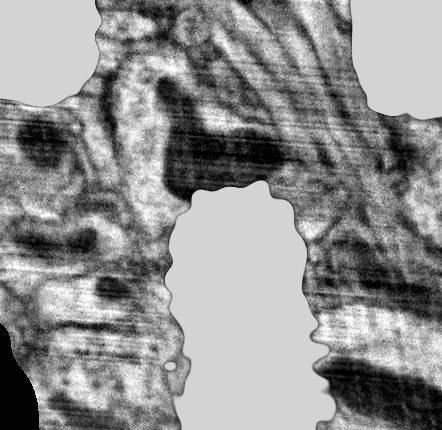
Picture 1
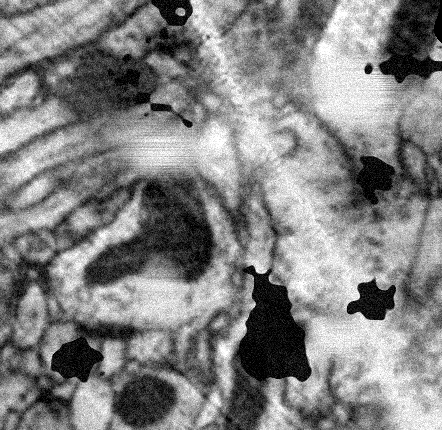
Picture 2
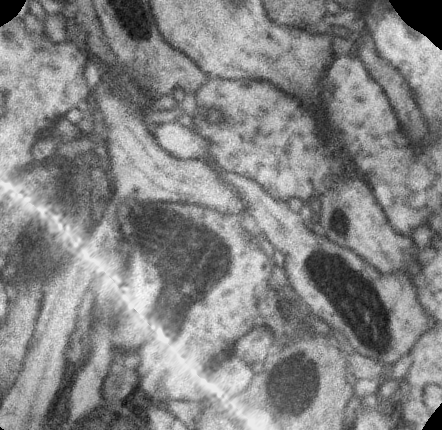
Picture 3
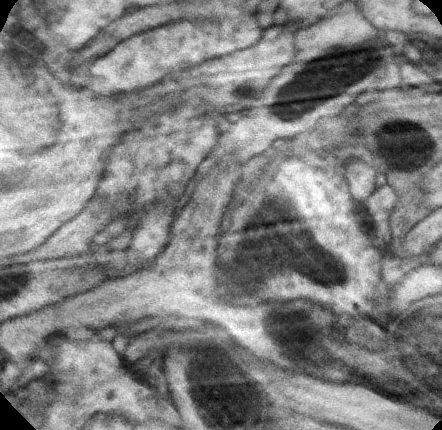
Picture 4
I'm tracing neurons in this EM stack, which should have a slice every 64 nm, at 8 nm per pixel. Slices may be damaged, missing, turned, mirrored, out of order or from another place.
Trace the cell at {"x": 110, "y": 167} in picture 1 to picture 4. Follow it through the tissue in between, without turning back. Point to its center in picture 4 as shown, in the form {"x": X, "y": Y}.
{"x": 359, "y": 179}

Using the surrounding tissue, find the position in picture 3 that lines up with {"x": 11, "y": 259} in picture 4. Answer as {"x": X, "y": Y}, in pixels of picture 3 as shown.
{"x": 153, "y": 19}

